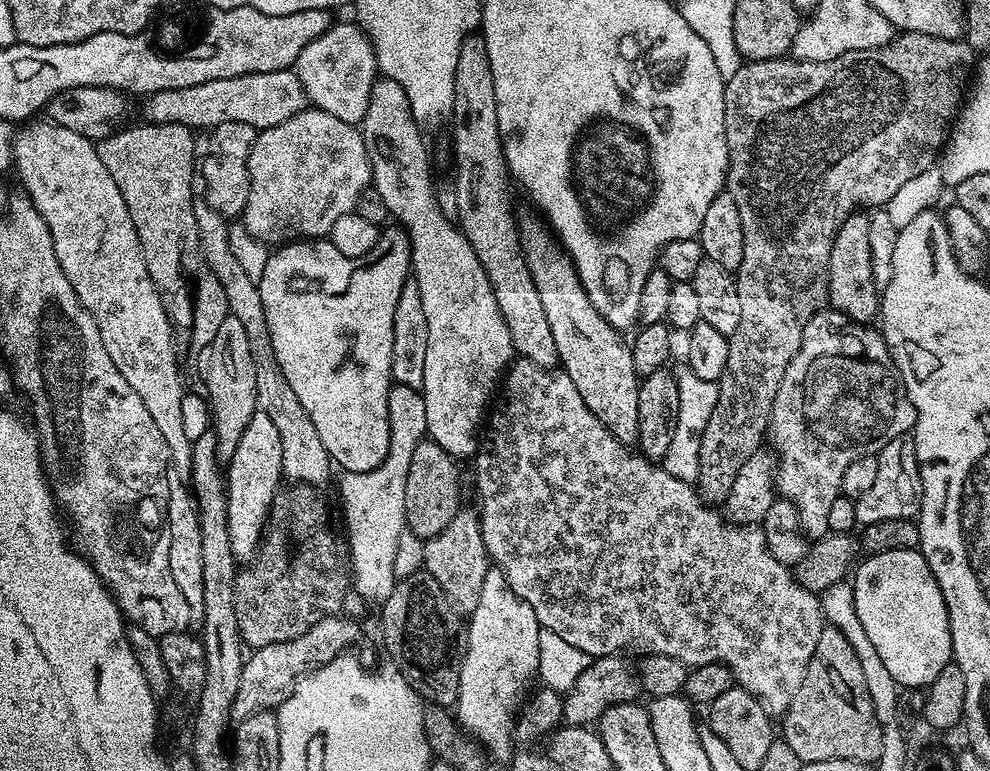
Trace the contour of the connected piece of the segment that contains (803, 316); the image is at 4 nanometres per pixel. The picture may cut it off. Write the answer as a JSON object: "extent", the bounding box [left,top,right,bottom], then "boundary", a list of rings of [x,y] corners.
{"extent":[694,32,974,506],"boundary":[[[900,32],[893,35],[892,41],[886,46],[878,46],[874,50],[858,50],[857,52],[847,52],[838,58],[834,58],[830,62],[806,62],[805,60],[794,60],[791,58],[781,58],[779,60],[754,60],[751,62],[741,63],[738,74],[734,74],[724,86],[724,125],[726,126],[726,146],[728,147],[728,174],[726,177],[726,190],[730,194],[730,198],[734,198],[734,206],[738,206],[738,218],[742,218],[742,262],[737,266],[734,273],[736,285],[738,286],[738,302],[742,306],[742,318],[738,318],[738,330],[734,330],[734,334],[728,337],[728,353],[726,354],[726,370],[722,370],[718,381],[720,389],[718,390],[718,402],[714,406],[714,414],[710,414],[710,418],[706,422],[706,430],[702,430],[702,450],[698,450],[698,478],[694,482],[694,487],[703,498],[705,504],[713,506],[723,505],[724,500],[730,494],[730,486],[734,486],[734,478],[738,475],[738,470],[746,463],[746,458],[750,458],[750,454],[761,451],[762,445],[766,440],[768,431],[768,423],[770,422],[770,410],[774,406],[774,398],[780,389],[782,382],[782,374],[786,374],[786,366],[790,366],[790,358],[794,358],[794,354],[798,354],[798,346],[802,342],[802,330],[806,330],[806,322],[810,322],[810,318],[815,312],[825,311],[828,304],[828,279],[830,278],[830,250],[834,246],[834,238],[838,234],[838,230],[842,226],[842,222],[846,222],[846,218],[850,218],[850,214],[857,210],[867,209],[867,204],[876,204],[872,206],[887,205],[890,198],[894,198],[894,194],[900,189],[905,182],[910,182],[910,178],[914,178],[917,174],[922,174],[922,170],[933,167],[937,163],[938,157],[946,143],[946,133],[949,131],[950,125],[953,123],[954,117],[957,115],[958,109],[962,104],[962,97],[966,92],[966,84],[964,88],[964,79],[971,77],[974,72],[974,49],[963,39],[947,40],[946,38],[934,38],[930,34],[918,34],[917,32]]]}

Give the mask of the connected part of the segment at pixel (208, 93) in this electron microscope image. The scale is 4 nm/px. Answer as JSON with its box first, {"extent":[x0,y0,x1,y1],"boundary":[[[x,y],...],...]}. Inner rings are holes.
{"extent":[143,68,309,130],"boundary":[[[292,68],[238,78],[214,78],[214,82],[182,90],[162,90],[147,97],[143,104],[144,116],[152,123],[149,125],[183,126],[188,130],[215,130],[222,122],[246,122],[246,126],[263,130],[278,126],[278,122],[286,122],[286,118],[294,118],[294,114],[309,107],[306,90]]]}

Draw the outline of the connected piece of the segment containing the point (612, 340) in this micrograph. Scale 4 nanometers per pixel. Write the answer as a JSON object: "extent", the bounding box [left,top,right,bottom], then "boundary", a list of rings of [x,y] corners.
{"extent":[519,219,641,446],"boundary":[[[543,219],[519,221],[520,241],[526,262],[530,266],[530,274],[534,278],[534,286],[538,286],[538,295],[542,297],[542,306],[546,310],[546,318],[550,322],[550,330],[554,333],[554,346],[558,346],[559,367],[574,382],[578,394],[582,394],[582,402],[610,430],[610,434],[623,444],[629,446],[636,444],[638,438],[638,390],[641,377],[634,370],[634,358],[627,339],[623,340],[621,333],[594,306],[588,297],[588,291],[582,286],[582,282],[576,273],[576,267],[572,265],[572,257],[565,252],[558,243],[557,237],[550,231]]]}

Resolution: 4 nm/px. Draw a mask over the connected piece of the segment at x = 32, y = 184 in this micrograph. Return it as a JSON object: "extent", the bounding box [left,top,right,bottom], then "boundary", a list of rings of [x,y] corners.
{"extent":[12,122,194,482],"boundary":[[[43,122],[44,124],[36,123],[25,123],[21,127],[24,129],[21,132],[19,129],[15,133],[12,142],[12,163],[15,171],[20,171],[20,180],[24,183],[25,188],[23,188],[23,191],[40,211],[46,226],[50,230],[50,238],[54,242],[54,254],[58,258],[58,266],[62,266],[62,274],[66,274],[70,286],[74,286],[74,290],[78,294],[78,298],[85,310],[98,322],[98,330],[102,334],[102,342],[106,346],[106,354],[110,354],[110,358],[114,361],[114,366],[118,366],[122,378],[126,378],[126,382],[130,382],[130,386],[134,386],[138,398],[142,398],[146,410],[150,410],[150,418],[154,418],[154,423],[158,426],[158,430],[161,431],[162,438],[166,438],[170,464],[178,470],[178,474],[181,475],[185,482],[191,481],[194,436],[188,433],[188,424],[184,421],[184,384],[180,381],[182,369],[176,358],[176,338],[172,330],[172,323],[168,320],[166,310],[162,306],[162,298],[150,278],[150,270],[146,270],[144,251],[140,245],[138,234],[134,230],[134,222],[130,222],[130,210],[126,210],[126,202],[122,202],[122,194],[118,190],[118,186],[114,186],[114,178],[110,178],[110,170],[106,170],[106,166],[102,166],[102,158],[98,158],[98,150],[93,141],[88,140],[82,134],[75,133],[74,130],[68,130],[51,122]]]}

